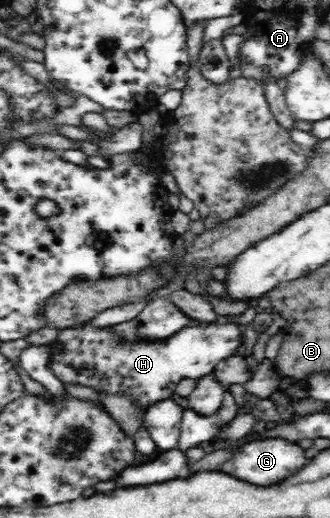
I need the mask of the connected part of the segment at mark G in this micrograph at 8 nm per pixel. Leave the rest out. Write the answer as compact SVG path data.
M268 438L268 440L252 441L252 444L244 444L236 450L234 454L236 460L236 470L234 476L240 480L246 480L256 486L270 486L278 484L288 476L294 476L300 472L302 466L306 466L306 456L304 450L296 443L280 438Z

